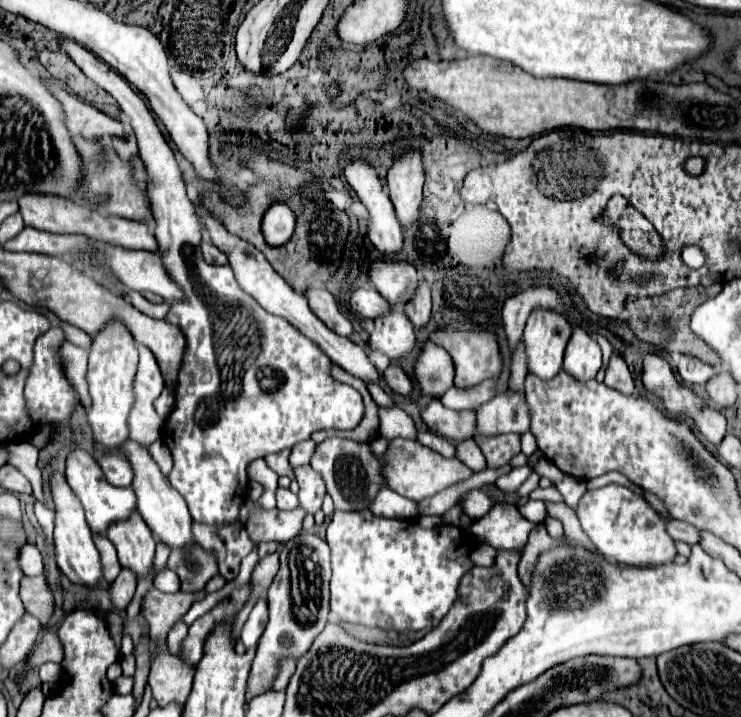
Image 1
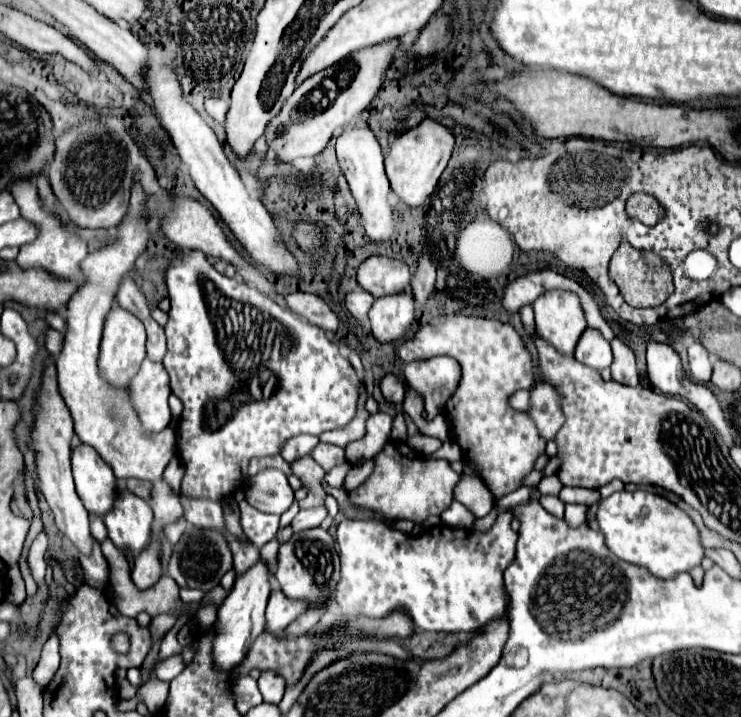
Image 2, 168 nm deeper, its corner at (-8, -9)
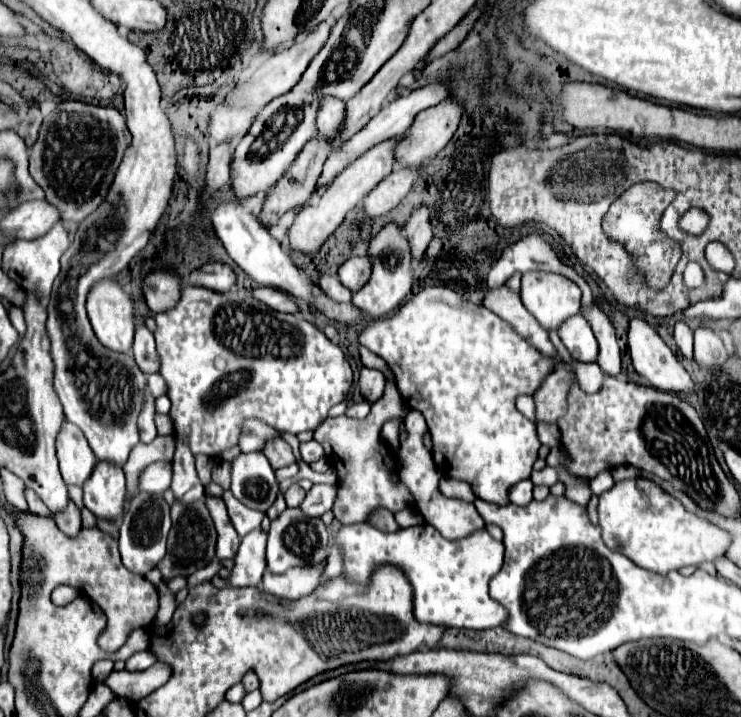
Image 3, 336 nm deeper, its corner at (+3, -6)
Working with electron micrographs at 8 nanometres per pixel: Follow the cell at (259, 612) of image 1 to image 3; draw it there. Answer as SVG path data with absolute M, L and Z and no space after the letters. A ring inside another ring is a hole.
M321 566L313 568L291 568L285 574L271 574L269 570L263 574L261 588L263 592L277 596L281 600L299 600L303 596L309 596L319 584L321 584Z

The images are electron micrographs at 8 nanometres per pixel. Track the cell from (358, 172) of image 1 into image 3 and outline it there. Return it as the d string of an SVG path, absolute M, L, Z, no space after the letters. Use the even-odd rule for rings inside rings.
M337 98L325 100L317 114L319 134L325 136L325 140L335 142L339 138L343 124L345 124L345 102L341 102Z

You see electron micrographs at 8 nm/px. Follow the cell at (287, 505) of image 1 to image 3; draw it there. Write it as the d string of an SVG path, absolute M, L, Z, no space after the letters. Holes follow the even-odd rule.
M263 452L241 454L231 468L233 496L253 510L265 512L279 494L275 472Z

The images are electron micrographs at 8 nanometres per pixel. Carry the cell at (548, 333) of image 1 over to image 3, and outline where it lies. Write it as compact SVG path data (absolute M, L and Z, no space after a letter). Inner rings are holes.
M529 272L521 280L521 302L549 332L579 314L581 290L561 274Z

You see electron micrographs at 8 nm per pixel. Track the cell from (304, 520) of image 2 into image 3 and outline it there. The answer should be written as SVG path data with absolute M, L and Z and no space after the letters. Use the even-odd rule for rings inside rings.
M315 484L303 504L299 506L301 512L305 512L307 516L321 516L323 512L331 510L333 502L335 502L335 492L337 492L337 486L329 486L329 484Z

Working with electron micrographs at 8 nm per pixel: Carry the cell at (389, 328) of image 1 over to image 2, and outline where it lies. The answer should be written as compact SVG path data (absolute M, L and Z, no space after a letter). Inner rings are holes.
M406 289L396 295L386 295L376 299L370 313L372 333L378 341L390 343L402 339L414 321L414 297L412 291Z

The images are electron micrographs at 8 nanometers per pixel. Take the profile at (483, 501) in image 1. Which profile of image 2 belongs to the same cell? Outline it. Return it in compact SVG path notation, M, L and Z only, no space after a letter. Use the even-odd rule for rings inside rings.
M460 475L458 485L454 487L454 499L466 505L476 517L484 517L494 509L494 497L484 485L484 481L476 475Z

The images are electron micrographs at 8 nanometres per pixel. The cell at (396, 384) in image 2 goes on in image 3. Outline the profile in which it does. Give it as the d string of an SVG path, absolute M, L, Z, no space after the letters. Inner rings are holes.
M363 368L361 376L359 376L359 388L361 394L367 402L377 402L383 396L385 390L385 376L379 370L371 370L371 368Z

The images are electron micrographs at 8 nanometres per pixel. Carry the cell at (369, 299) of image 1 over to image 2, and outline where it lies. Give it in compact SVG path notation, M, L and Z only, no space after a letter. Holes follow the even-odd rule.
M356 287L354 291L346 293L346 309L352 313L352 315L366 315L368 309L372 307L374 303L374 297L368 295L368 291L364 291L362 287Z

